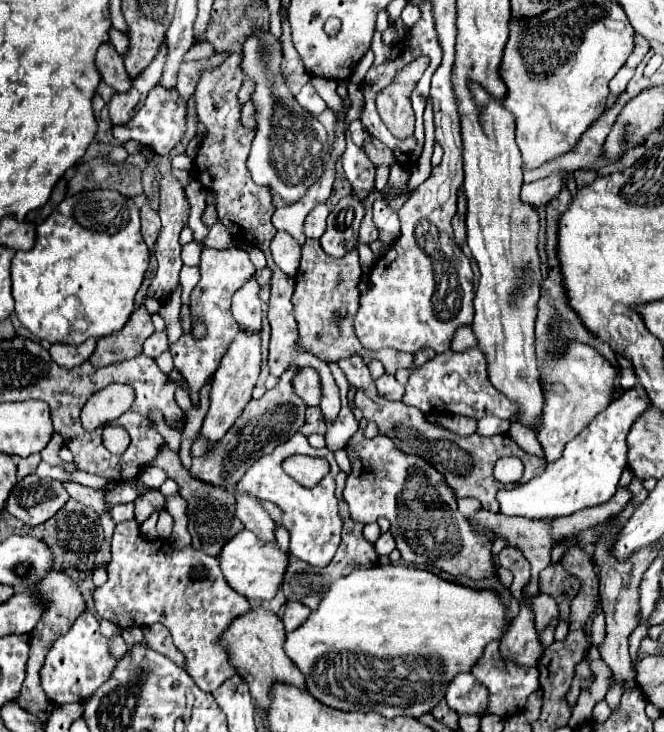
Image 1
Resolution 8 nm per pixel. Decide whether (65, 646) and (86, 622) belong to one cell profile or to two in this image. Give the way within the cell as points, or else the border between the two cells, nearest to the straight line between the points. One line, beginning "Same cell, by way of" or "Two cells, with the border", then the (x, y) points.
Same cell, by way of (76, 634)

